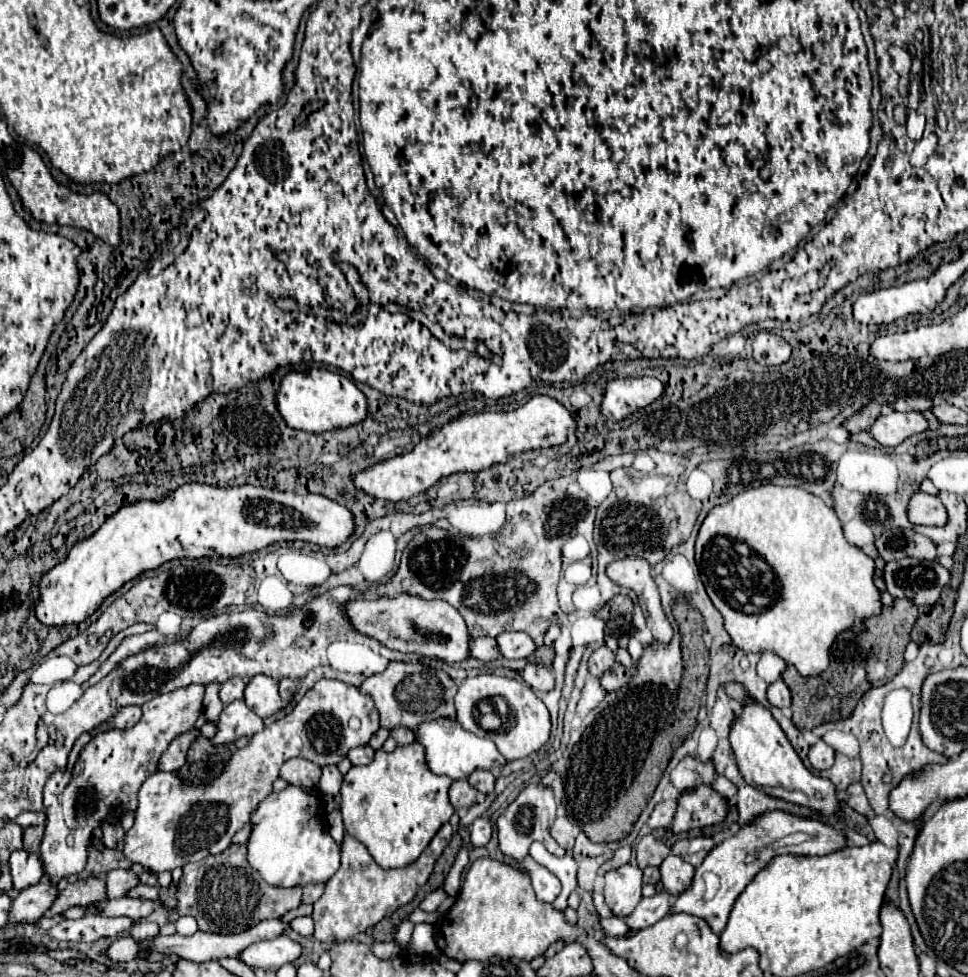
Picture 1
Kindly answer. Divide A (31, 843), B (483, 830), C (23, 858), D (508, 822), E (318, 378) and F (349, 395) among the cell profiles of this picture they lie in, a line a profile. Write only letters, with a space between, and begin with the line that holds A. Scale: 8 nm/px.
A
B
C
D
E F

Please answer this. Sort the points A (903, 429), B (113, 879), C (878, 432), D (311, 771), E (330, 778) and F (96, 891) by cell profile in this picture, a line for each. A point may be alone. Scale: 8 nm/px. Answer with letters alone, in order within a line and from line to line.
A C
B
D
E
F

